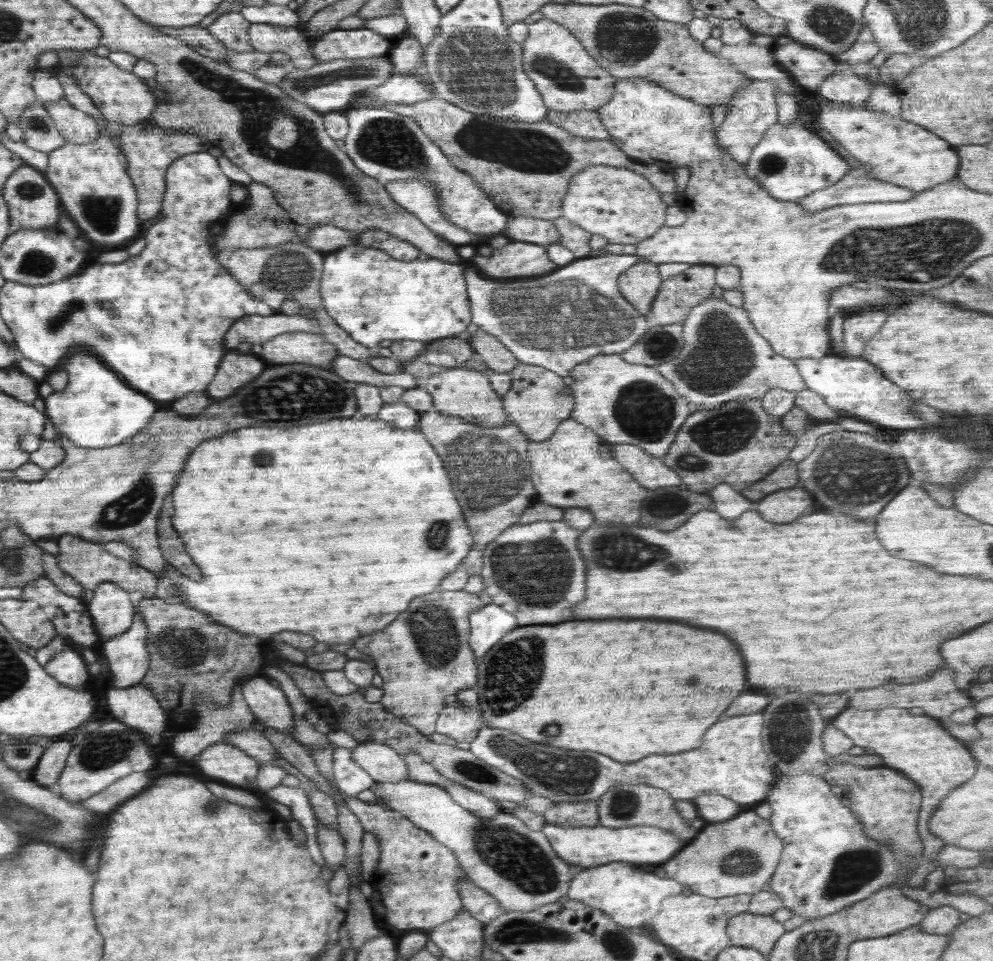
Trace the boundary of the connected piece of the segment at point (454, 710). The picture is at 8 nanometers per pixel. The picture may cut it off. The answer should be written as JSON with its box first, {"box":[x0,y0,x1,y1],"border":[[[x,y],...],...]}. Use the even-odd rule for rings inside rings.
{"box":[435,706,486,742],"border":[[[445,706],[441,708],[435,721],[435,731],[457,740],[457,742],[472,742],[478,731],[486,726],[476,707]]]}

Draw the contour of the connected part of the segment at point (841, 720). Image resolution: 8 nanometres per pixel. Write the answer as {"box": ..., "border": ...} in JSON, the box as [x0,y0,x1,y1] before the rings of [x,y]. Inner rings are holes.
{"box":[829,708,977,889],"border":[[[884,708],[879,710],[844,710],[834,720],[829,720],[837,730],[841,730],[852,739],[855,746],[870,749],[882,757],[882,766],[897,769],[904,777],[914,781],[920,788],[922,808],[919,810],[917,831],[923,844],[922,859],[918,859],[918,867],[914,867],[912,875],[906,884],[910,888],[924,889],[926,876],[932,874],[940,866],[938,852],[942,850],[944,841],[934,836],[928,829],[930,816],[934,814],[940,800],[954,790],[956,786],[964,784],[972,778],[977,769],[977,762],[973,760],[970,752],[962,745],[961,740],[953,737],[939,720],[927,715],[913,716],[904,708]]]}

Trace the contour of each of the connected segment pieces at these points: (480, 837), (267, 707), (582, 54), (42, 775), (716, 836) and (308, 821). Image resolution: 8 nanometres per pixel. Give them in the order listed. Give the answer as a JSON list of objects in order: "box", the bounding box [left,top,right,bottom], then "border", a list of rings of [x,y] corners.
[{"box":[371,780,582,912],"border":[[[401,780],[398,782],[387,782],[387,783],[378,783],[374,782],[371,786],[372,792],[374,792],[375,797],[379,802],[383,802],[388,806],[389,809],[401,812],[407,820],[412,822],[413,826],[428,832],[432,835],[440,844],[443,844],[445,847],[450,848],[450,850],[456,855],[456,859],[458,859],[458,863],[466,871],[467,878],[474,882],[481,888],[484,892],[488,892],[491,894],[498,902],[500,906],[503,908],[505,912],[530,912],[530,910],[534,910],[534,908],[540,908],[540,906],[546,906],[546,904],[552,904],[556,902],[556,900],[562,898],[562,896],[567,894],[567,890],[569,889],[571,880],[582,870],[582,868],[578,865],[571,866],[564,860],[560,859],[558,855],[554,852],[554,849],[550,846],[548,839],[541,831],[534,831],[532,829],[528,829],[524,823],[522,823],[514,813],[507,813],[505,811],[501,811],[500,814],[496,814],[493,820],[484,821],[478,816],[474,816],[474,813],[470,812],[470,810],[466,810],[461,804],[454,802],[454,799],[450,796],[448,791],[444,790],[444,788],[436,786],[434,784],[422,784],[416,781],[410,780]]]},{"box":[240,675,294,736],"border":[[[265,675],[242,680],[240,690],[250,711],[263,727],[276,728],[288,736],[294,732],[294,714],[285,693],[272,686]]]},{"box":[521,18,616,114],"border":[[[542,18],[528,22],[528,37],[521,42],[522,68],[534,82],[547,110],[568,114],[578,110],[596,111],[614,96],[616,79],[590,56],[570,29],[554,20]]]},{"box":[32,739,75,788],"border":[[[60,739],[50,744],[32,771],[32,780],[37,781],[39,785],[54,788],[60,773],[66,767],[67,756],[75,745],[71,739]]]},{"box":[664,810,782,898],"border":[[[742,810],[735,818],[712,824],[698,824],[694,838],[674,856],[664,863],[665,877],[674,879],[696,894],[710,898],[734,896],[736,894],[756,894],[769,884],[780,862],[782,840],[772,831],[768,819],[761,818],[753,810]]]},{"box":[263,786,324,868],"border":[[[276,786],[263,792],[270,800],[285,804],[291,810],[294,821],[301,823],[301,828],[306,834],[306,847],[312,855],[312,860],[324,868],[324,857],[318,846],[316,838],[317,818],[314,809],[310,806],[310,798],[307,788],[303,786]]]}]

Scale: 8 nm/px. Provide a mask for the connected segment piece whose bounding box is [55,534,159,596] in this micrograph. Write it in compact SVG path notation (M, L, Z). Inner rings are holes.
M72 534L62 535L56 541L60 548L60 553L55 556L58 566L68 576L78 580L84 590L94 590L102 583L112 582L112 584L121 585L129 593L144 592L155 596L159 579L149 569L142 568L137 564L130 564L128 560L122 560L120 556L114 556L112 552L106 552L100 543L90 542Z

